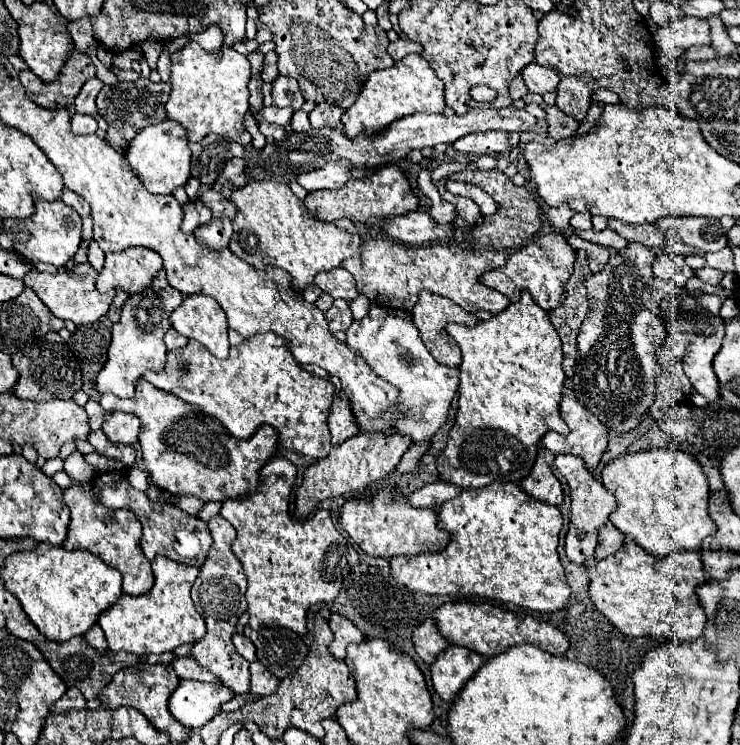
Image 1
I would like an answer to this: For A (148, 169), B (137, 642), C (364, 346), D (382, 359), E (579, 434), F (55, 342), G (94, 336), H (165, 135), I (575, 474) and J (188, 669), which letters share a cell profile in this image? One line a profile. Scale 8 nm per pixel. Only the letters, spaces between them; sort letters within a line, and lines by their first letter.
A H
B
C D
E
F G
I
J

